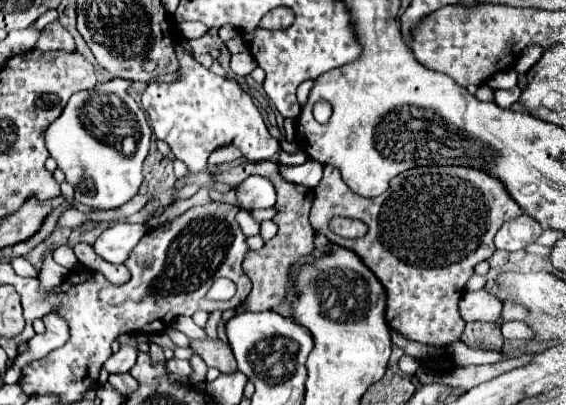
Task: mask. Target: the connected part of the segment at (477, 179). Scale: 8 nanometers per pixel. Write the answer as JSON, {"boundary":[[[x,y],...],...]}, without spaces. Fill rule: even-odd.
{"boundary":[[[328,164],[324,166],[324,176],[314,192],[316,196],[310,212],[312,228],[324,234],[332,244],[338,244],[342,248],[356,252],[362,258],[362,262],[374,272],[374,276],[380,280],[386,292],[388,328],[392,328],[394,332],[402,334],[408,340],[416,340],[422,344],[436,344],[436,346],[448,346],[460,340],[460,334],[466,326],[466,322],[458,312],[460,292],[464,292],[466,282],[474,274],[474,266],[480,260],[488,260],[496,250],[492,238],[498,232],[498,228],[504,222],[524,214],[498,178],[494,178],[484,170],[468,168],[468,166],[412,168],[402,172],[400,176],[394,176],[390,180],[390,188],[384,194],[376,198],[362,198],[342,182],[340,170]],[[334,216],[350,216],[350,218],[362,220],[364,224],[368,224],[368,234],[354,240],[336,236],[328,228],[328,222]]]}

